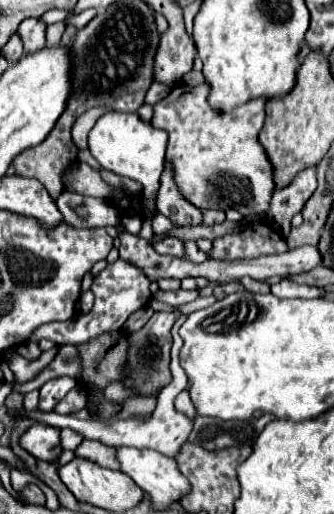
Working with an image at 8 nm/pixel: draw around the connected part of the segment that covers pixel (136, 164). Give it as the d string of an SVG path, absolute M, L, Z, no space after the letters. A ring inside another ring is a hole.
M110 111L102 115L88 135L88 147L92 157L108 171L116 175L130 177L144 187L144 225L140 231L142 239L152 239L152 217L156 215L156 193L160 187L160 175L164 171L164 155L166 155L168 135L162 129L152 127L150 123L140 121L136 113L116 113Z

